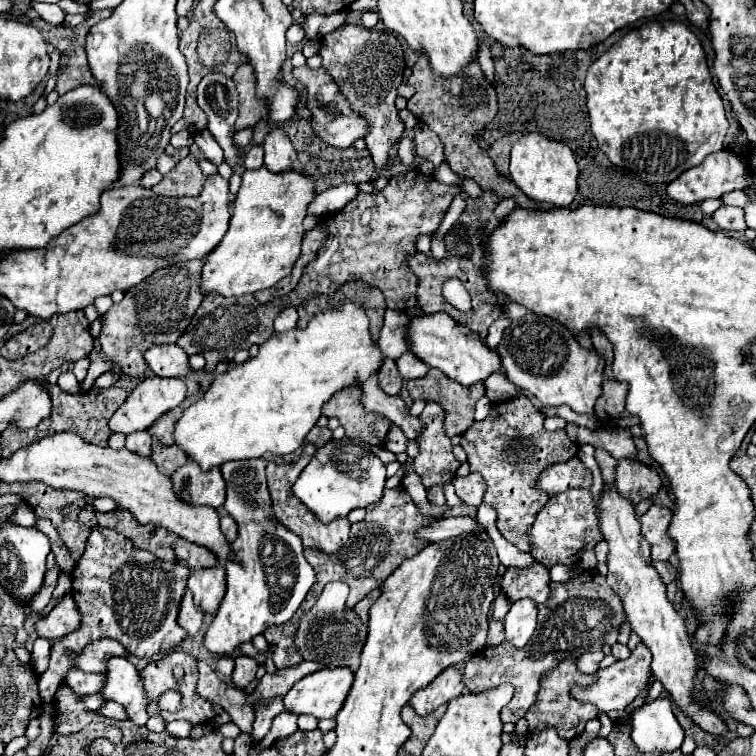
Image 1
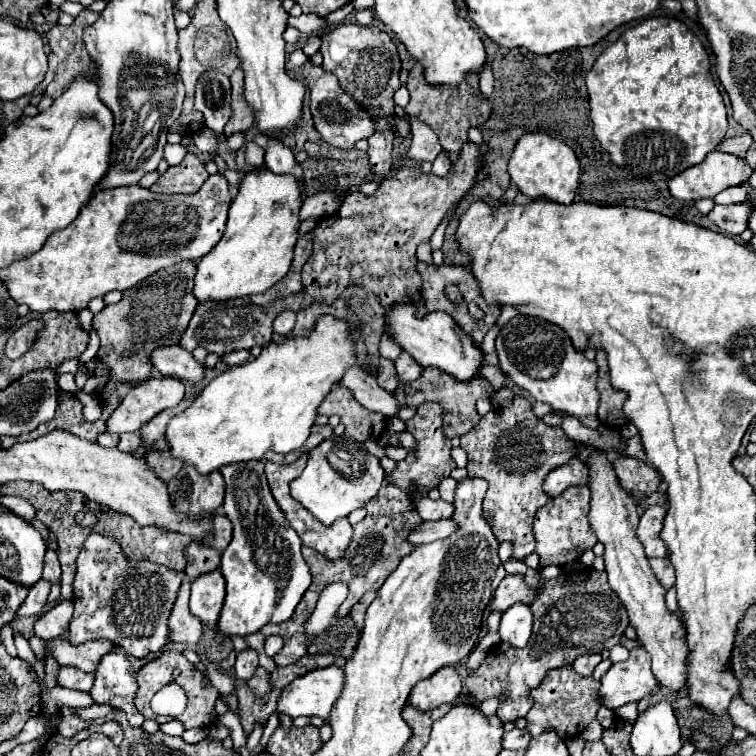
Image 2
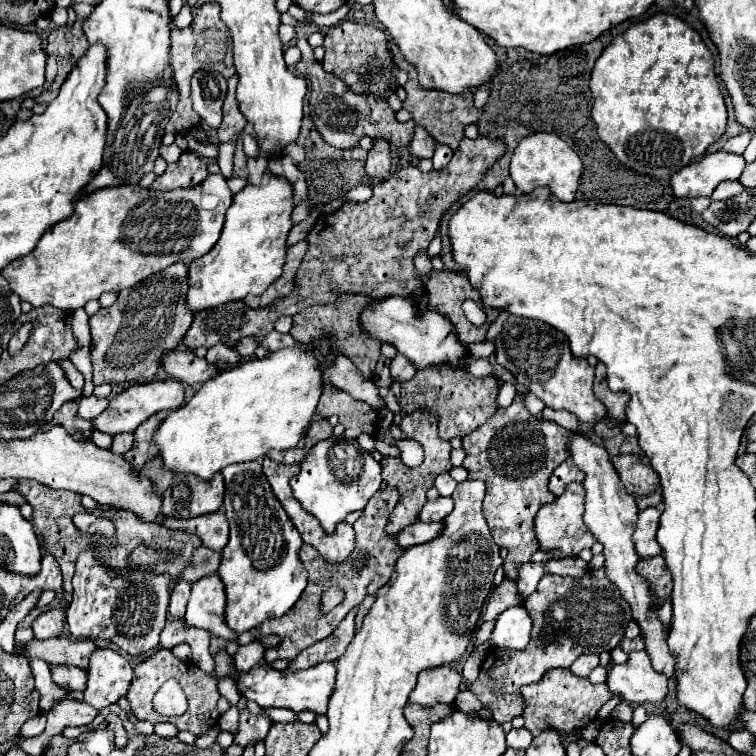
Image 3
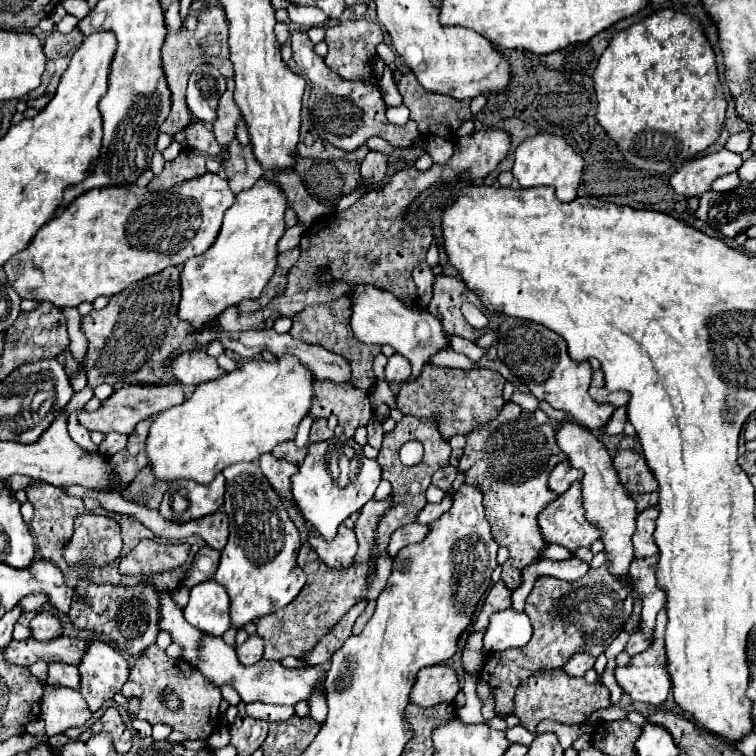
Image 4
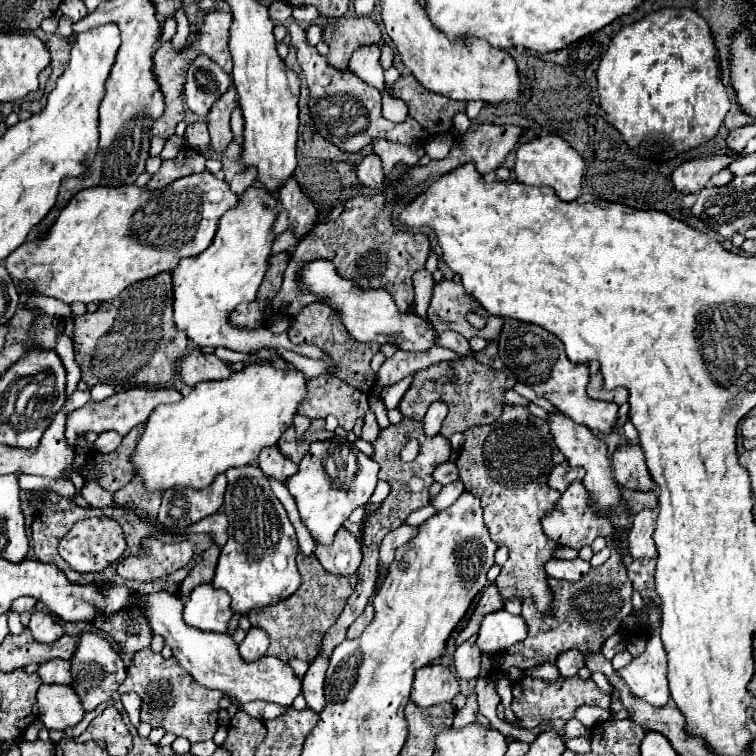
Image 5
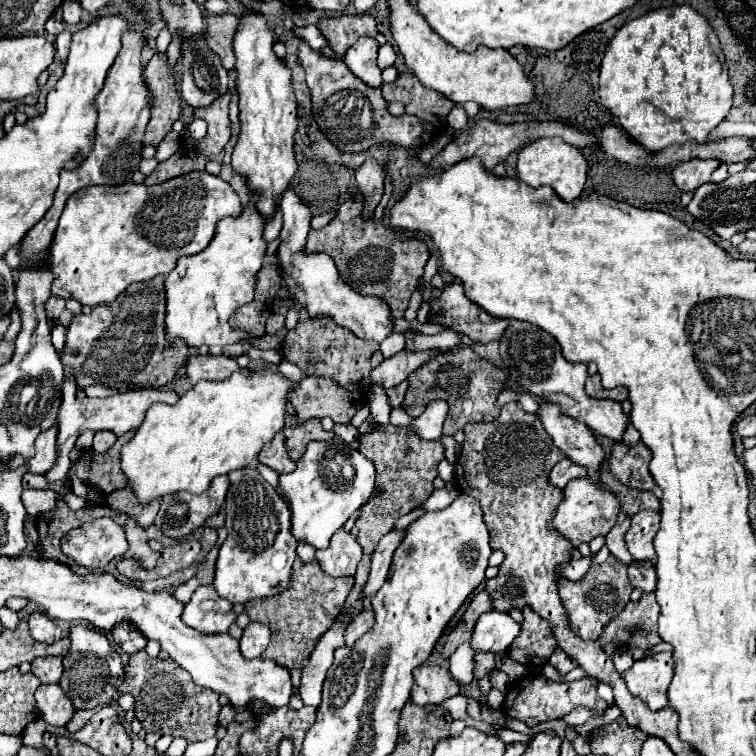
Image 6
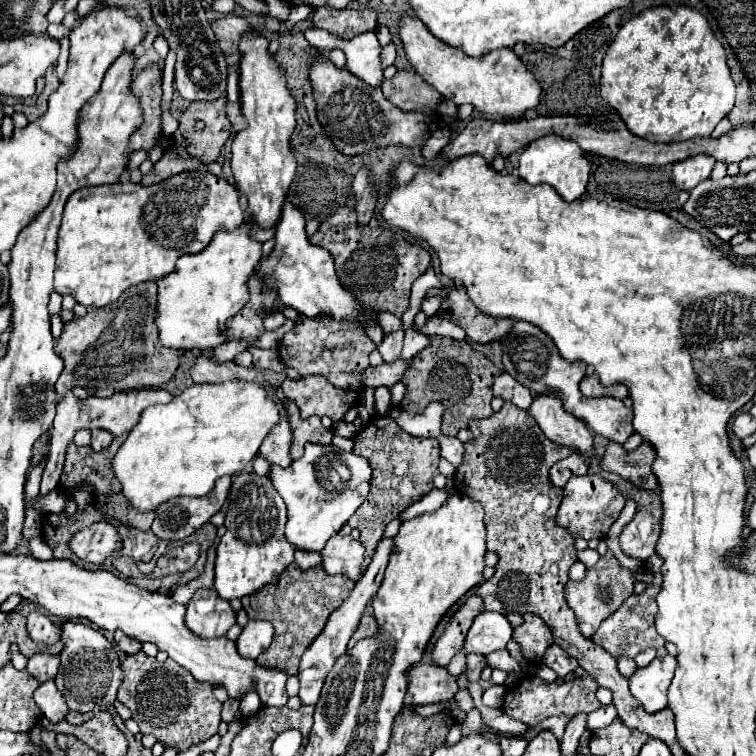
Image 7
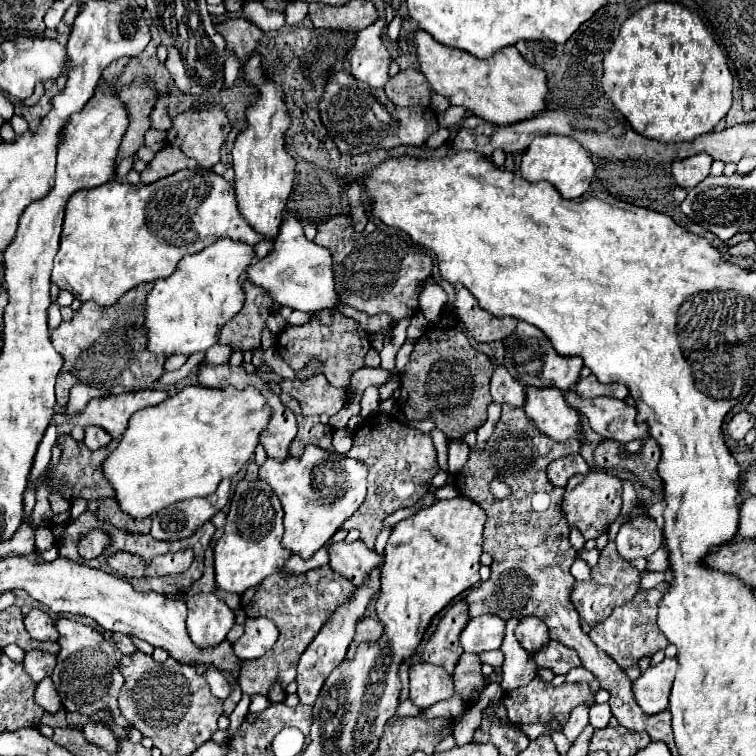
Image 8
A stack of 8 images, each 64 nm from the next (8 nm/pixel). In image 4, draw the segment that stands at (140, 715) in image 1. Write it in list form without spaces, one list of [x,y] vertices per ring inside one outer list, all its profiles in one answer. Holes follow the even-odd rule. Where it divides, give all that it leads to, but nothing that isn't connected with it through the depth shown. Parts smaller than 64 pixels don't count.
[[[90,640],[86,654],[82,656],[82,662],[78,664],[78,672],[80,672],[80,694],[86,700],[90,712],[96,712],[106,700],[114,698],[114,694],[120,692],[120,688],[128,680],[128,662],[110,644],[102,640]]]

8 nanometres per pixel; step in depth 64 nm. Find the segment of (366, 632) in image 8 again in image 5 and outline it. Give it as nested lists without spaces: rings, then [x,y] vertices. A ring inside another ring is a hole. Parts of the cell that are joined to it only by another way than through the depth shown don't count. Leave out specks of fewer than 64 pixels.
[[[368,602],[368,606],[366,606],[366,610],[364,610],[364,614],[360,616],[360,618],[356,618],[356,622],[348,628],[348,632],[346,632],[346,638],[358,638],[364,630],[366,630],[366,626],[372,622],[372,618],[374,618],[374,608],[372,608],[372,604]]]

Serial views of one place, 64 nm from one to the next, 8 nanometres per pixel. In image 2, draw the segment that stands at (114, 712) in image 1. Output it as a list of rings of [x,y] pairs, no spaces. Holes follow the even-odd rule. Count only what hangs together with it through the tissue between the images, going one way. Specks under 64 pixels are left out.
[[[102,704],[102,706],[86,706],[86,708],[76,708],[76,716],[78,718],[82,718],[82,720],[88,720],[88,722],[92,722],[92,720],[96,720],[96,718],[102,718],[102,716],[106,716],[108,712],[112,712],[112,706],[108,706],[108,704]]]

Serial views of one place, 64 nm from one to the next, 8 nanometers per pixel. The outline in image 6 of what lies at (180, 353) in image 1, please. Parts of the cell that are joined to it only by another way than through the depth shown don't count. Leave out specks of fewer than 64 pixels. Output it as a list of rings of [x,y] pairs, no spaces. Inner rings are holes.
[[[192,356],[186,364],[186,374],[192,384],[200,380],[221,381],[229,378],[234,372],[241,371],[248,375],[249,369],[241,369],[234,358],[224,358],[224,356]]]

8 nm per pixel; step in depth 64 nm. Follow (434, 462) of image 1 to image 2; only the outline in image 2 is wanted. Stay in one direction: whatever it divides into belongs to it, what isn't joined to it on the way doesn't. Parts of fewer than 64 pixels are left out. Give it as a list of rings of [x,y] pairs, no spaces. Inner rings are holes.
[[[422,404],[418,406],[416,414],[406,420],[406,430],[416,438],[418,444],[418,460],[414,464],[406,464],[406,462],[396,462],[396,468],[392,472],[386,474],[386,480],[398,488],[402,488],[408,498],[414,504],[414,494],[412,494],[412,482],[416,484],[418,492],[424,496],[430,488],[436,488],[438,482],[446,476],[450,476],[450,472],[456,468],[452,456],[450,456],[450,440],[440,432],[442,428],[442,412],[440,412],[440,404]]]

